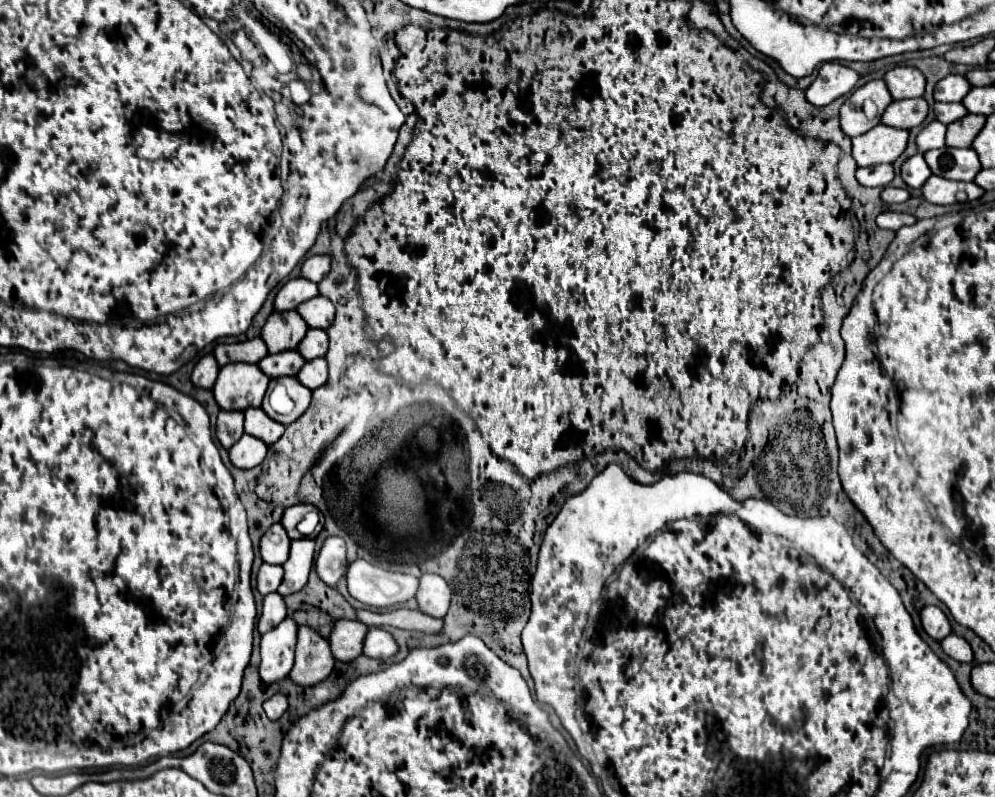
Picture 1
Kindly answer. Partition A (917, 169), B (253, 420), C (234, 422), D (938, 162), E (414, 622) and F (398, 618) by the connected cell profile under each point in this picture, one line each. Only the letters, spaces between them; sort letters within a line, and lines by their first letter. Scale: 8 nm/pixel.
A
B
C
D
E F

